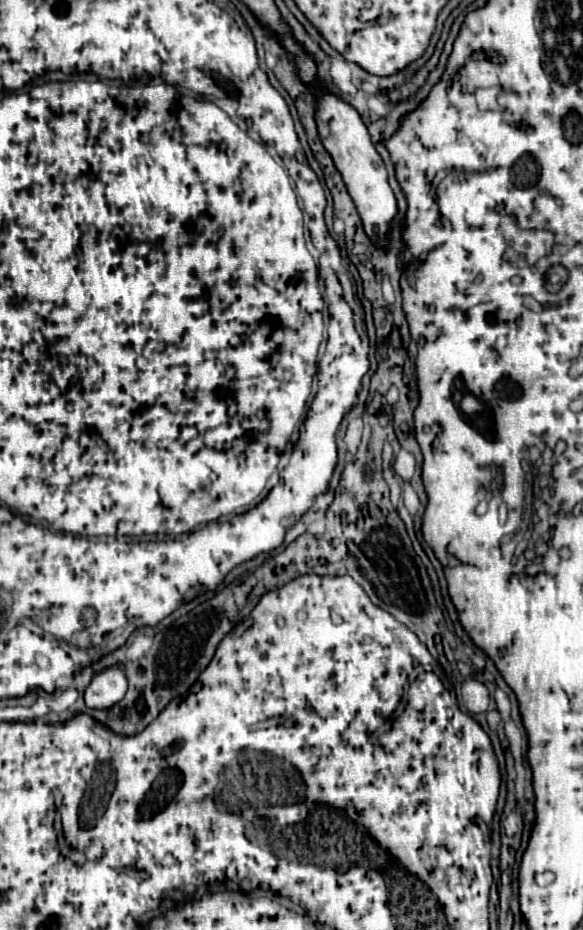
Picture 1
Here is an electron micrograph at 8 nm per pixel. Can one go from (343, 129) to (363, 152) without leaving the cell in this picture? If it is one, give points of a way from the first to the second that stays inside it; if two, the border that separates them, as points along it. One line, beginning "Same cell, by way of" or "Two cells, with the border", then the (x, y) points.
Same cell, by way of (352, 139)

